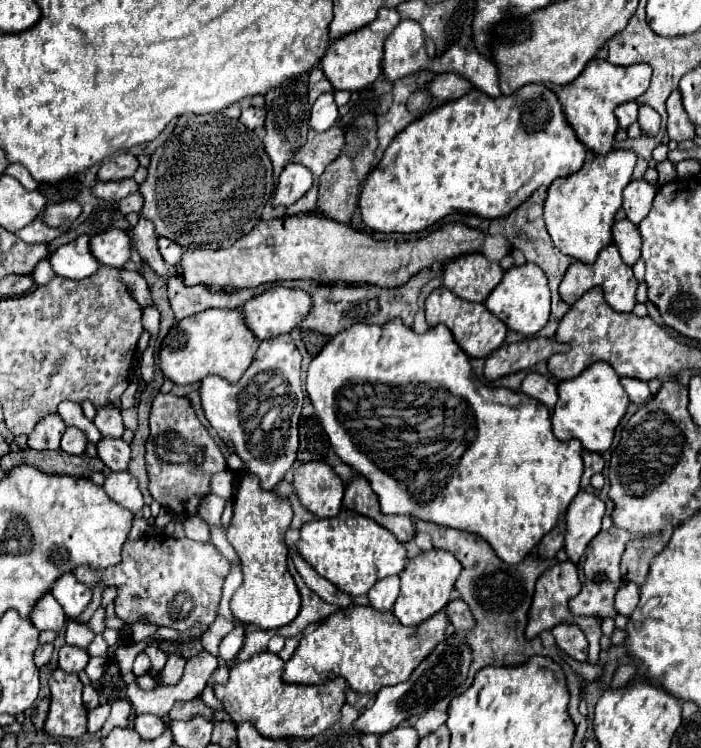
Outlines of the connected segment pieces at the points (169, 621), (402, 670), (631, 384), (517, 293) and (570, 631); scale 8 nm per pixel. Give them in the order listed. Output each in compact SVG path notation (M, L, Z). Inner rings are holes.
M159 534L153 538L143 536L139 540L127 540L123 544L123 558L115 564L115 568L107 568L103 572L79 568L75 576L87 586L97 584L99 580L107 586L117 586L119 592L115 598L115 612L123 622L135 622L139 616L147 616L151 624L185 632L195 622L209 628L215 620L223 580L229 570L231 564L211 542L197 542L191 538L177 540ZM131 596L139 596L137 606L131 606Z
M371 606L337 610L301 638L295 654L285 662L283 680L289 684L325 684L341 676L355 692L375 694L383 686L405 682L423 658L445 640L449 624L449 616L443 610L415 628L399 624L393 612L375 612ZM377 670L385 670L385 674L379 675Z
M621 378L621 384L623 384L623 388L625 388L625 392L627 392L627 396L629 396L629 400L633 404L639 404L641 406L651 396L647 382L639 382L635 378Z
M523 264L523 266L511 266L501 284L495 286L495 290L489 294L485 300L485 306L495 314L509 330L515 330L523 336L533 336L537 334L549 320L549 308L551 308L551 298L549 298L549 284L543 274L543 270L537 268L537 264Z
M561 622L561 624L557 624L557 626L551 630L551 634L555 636L557 646L559 646L565 654L573 656L573 658L579 660L579 662L587 660L587 638L585 638L583 630L581 630L577 624Z

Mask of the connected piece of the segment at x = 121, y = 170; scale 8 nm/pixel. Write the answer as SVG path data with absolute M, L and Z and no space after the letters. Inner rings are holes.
M119 154L101 164L97 172L97 180L113 182L113 180L123 180L123 178L133 178L137 168L139 168L139 162L133 154Z

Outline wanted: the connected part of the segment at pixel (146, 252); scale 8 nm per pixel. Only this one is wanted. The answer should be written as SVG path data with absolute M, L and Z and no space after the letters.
M139 218L137 226L133 228L133 238L135 238L135 248L141 256L141 260L161 278L169 278L169 270L165 260L161 258L159 250L157 250L157 236L153 230L151 220L147 218Z

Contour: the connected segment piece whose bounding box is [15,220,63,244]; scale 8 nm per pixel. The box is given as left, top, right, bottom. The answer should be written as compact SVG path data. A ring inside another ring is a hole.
M35 220L35 222L31 222L31 224L27 224L25 228L21 228L21 230L17 230L15 232L15 236L19 236L23 242L27 242L27 244L41 244L41 242L51 242L51 240L55 240L59 234L63 234L61 230L55 230L55 228L49 228L49 226L45 226L43 222L39 222L39 220Z

